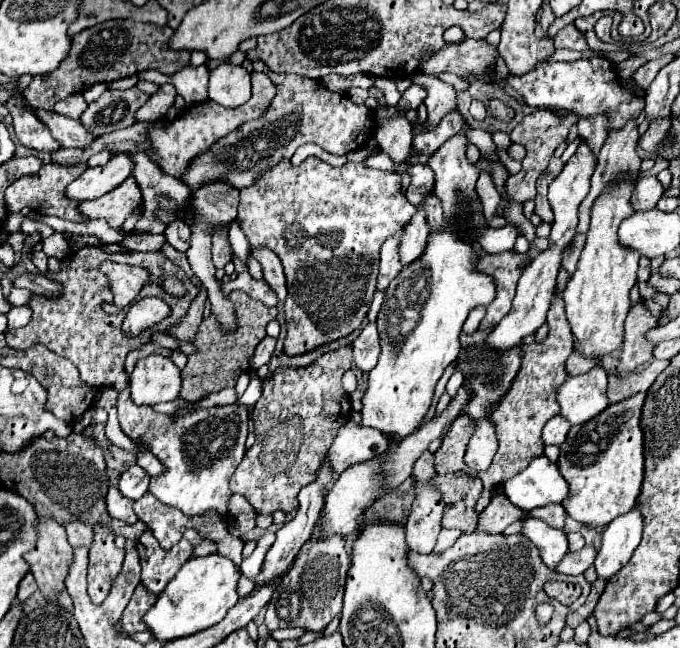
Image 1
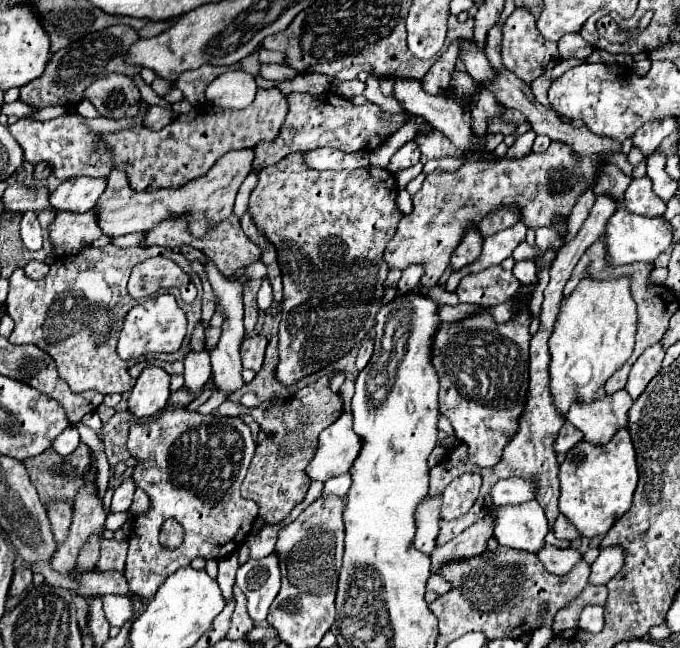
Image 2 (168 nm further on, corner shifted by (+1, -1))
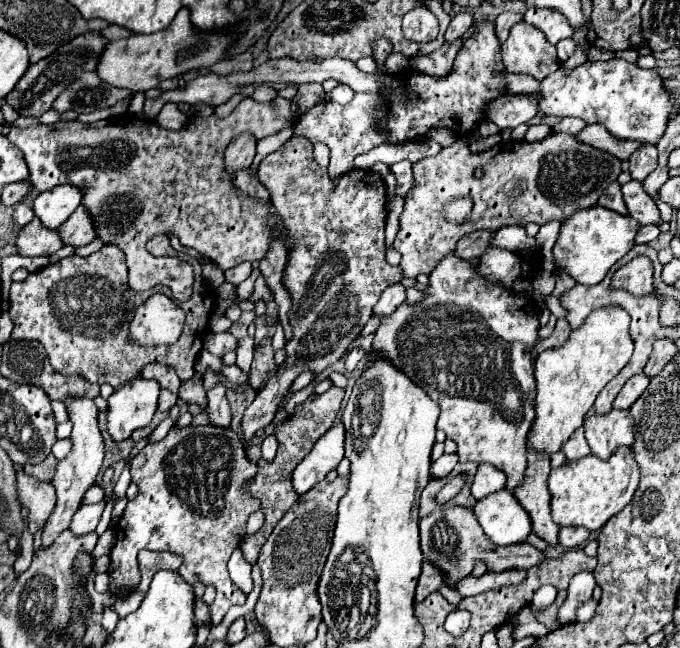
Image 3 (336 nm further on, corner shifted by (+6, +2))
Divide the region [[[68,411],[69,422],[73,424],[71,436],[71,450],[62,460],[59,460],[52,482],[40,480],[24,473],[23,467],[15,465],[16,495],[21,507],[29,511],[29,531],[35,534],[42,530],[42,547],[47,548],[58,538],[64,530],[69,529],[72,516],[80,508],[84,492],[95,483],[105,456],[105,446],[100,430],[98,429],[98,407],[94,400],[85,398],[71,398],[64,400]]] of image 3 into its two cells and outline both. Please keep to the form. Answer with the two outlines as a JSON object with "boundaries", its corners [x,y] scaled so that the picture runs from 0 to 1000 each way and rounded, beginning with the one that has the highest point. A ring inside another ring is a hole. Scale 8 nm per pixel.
{"boundaries":[[[[104,614],[94,617],[97,633],[100,634],[101,651],[107,654],[104,673],[104,694],[91,710],[87,710],[75,747],[82,759],[82,781],[69,807],[62,818],[62,844],[69,846],[85,830],[94,818],[101,816],[106,796],[118,784],[124,759],[134,753],[140,745],[141,733],[146,731],[154,704],[154,688],[147,664],[144,662],[144,628],[138,617],[125,614]]],[[[22,718],[24,764],[31,782],[43,789],[43,819],[51,824],[71,804],[84,775],[81,753],[75,744],[59,741],[35,730],[34,721]]]]}

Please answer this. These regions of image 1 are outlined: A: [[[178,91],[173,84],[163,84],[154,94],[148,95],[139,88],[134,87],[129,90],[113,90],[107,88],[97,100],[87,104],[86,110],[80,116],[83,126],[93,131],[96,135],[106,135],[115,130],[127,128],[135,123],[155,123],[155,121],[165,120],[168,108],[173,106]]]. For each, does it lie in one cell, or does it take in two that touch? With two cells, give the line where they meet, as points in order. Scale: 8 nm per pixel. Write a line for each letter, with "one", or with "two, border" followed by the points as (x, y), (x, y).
A: two, border (149, 95), (146, 101), (134, 113), (133, 118), (135, 122)

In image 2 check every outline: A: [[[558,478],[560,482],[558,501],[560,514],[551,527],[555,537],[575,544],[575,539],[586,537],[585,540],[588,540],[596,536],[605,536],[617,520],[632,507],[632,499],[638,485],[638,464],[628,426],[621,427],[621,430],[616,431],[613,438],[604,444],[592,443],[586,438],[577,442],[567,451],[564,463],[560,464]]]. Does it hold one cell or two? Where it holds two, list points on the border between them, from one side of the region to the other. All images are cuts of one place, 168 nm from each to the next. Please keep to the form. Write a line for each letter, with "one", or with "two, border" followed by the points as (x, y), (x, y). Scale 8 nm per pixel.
A: two, border (560, 514), (572, 524), (581, 537)

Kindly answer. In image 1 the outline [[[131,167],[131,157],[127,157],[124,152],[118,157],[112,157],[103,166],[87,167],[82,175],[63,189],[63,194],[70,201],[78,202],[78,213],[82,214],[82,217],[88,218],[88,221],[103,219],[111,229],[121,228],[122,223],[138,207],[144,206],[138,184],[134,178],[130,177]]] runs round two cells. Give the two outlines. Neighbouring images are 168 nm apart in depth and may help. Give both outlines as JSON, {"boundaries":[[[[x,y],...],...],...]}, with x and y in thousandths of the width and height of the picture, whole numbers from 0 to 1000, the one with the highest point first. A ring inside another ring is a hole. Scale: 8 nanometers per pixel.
{"boundaries":[[[[182,235],[174,242],[165,242],[151,256],[128,258],[121,270],[93,292],[93,299],[103,310],[115,313],[141,309],[190,275],[193,258],[193,242],[187,242]]],[[[185,275],[179,284],[171,287],[168,293],[157,296],[153,302],[141,306],[141,309],[122,310],[115,313],[115,329],[121,330],[121,335],[132,340],[151,338],[163,353],[178,352],[179,344],[200,326],[203,319],[210,319],[212,310],[209,299],[204,298],[203,284],[197,279],[197,275]]]]}

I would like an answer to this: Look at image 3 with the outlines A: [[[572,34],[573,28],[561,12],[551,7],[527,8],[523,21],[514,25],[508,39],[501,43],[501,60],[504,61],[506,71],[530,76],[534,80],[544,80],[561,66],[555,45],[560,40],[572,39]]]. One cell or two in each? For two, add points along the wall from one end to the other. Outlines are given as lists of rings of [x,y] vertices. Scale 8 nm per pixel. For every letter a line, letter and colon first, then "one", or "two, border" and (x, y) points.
A: two, border (523, 21), (525, 20), (532, 26), (537, 27), (545, 38), (554, 45)

